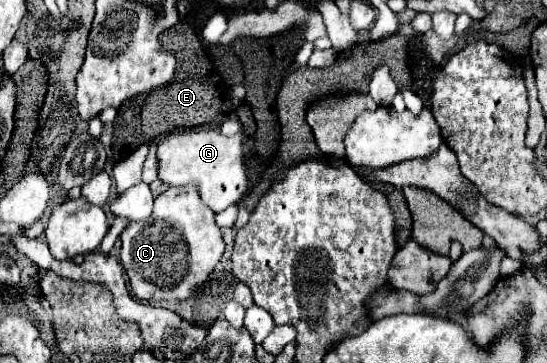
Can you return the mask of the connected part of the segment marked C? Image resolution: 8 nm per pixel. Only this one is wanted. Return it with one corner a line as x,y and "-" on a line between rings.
195,184
169,188
155,198
153,214
147,220
131,222
121,232
119,260
129,276
135,298
147,302
185,300
213,272
225,250
215,212
201,202

